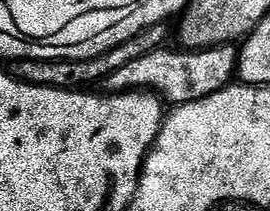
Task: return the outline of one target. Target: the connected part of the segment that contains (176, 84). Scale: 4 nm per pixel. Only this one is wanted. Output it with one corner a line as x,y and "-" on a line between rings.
217,44
214,48
196,48
183,50
181,47
163,46
136,58
120,70
108,74
104,82
107,93
116,92
152,92
167,105
177,106
200,102
220,90
231,87
238,74
239,49
234,44

